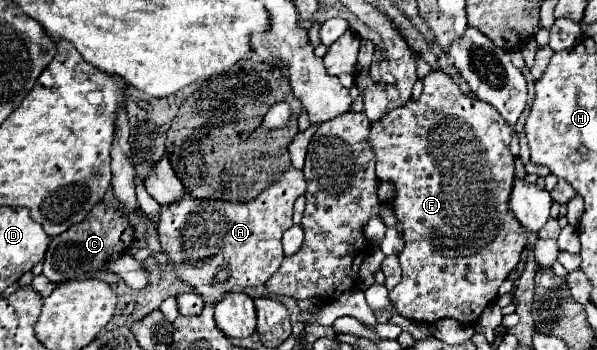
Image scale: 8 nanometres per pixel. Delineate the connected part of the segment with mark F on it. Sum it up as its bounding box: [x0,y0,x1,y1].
[367,70,527,324]

